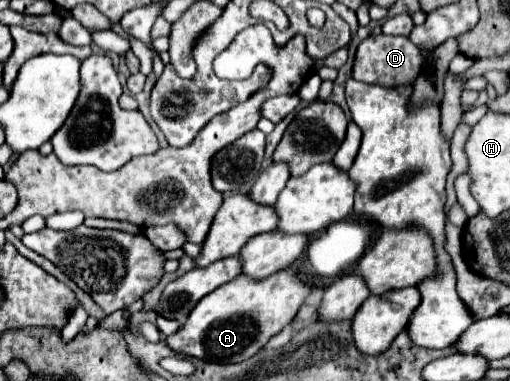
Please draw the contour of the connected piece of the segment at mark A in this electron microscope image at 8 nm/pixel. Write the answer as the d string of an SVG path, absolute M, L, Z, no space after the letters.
M284 269L268 279L254 281L246 275L238 275L232 283L218 287L192 309L186 323L170 337L166 345L182 355L196 357L202 361L216 363L240 363L256 355L272 335L286 327L296 311L300 309L304 297L312 291L312 285L300 281L294 269Z

